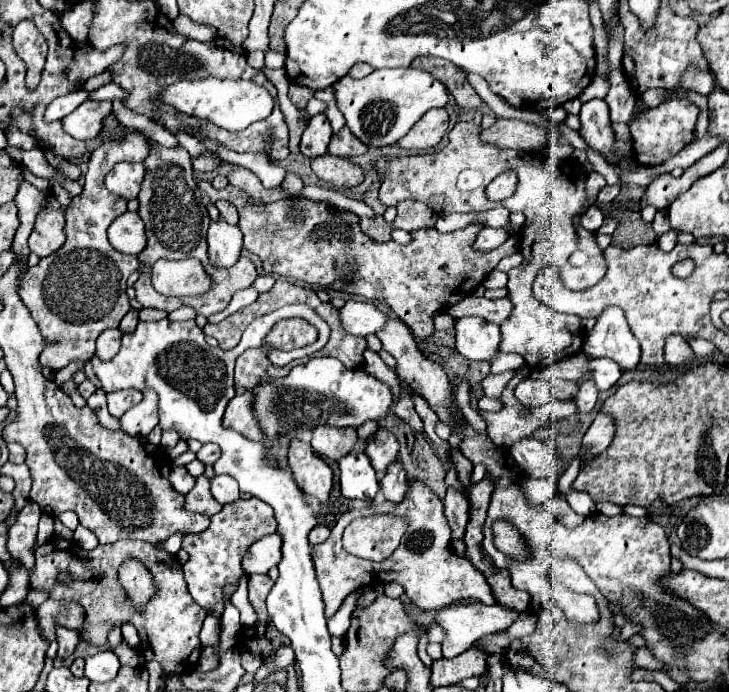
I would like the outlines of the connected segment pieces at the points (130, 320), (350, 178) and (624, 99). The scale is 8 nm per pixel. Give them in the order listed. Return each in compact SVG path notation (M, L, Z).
M131 308L120 322L119 329L123 334L132 333L135 330L138 322L139 322L138 311Z
M330 153L312 159L312 171L334 187L356 187L364 181L364 169L360 165L354 165L348 159L334 157Z
M612 69L608 75L608 83L610 91L604 97L604 101L610 107L610 119L628 123L636 105L636 93L630 87L630 83L626 83L626 75L622 69Z

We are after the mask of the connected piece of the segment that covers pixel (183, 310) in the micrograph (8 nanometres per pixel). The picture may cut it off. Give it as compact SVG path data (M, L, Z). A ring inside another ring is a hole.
M182 306L181 308L168 314L168 319L172 321L185 321L195 319L197 313L194 309L188 306Z

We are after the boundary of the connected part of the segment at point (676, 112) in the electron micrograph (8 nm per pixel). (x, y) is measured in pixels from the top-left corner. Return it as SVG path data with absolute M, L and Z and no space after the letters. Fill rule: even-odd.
M670 99L660 103L654 109L648 109L640 115L638 121L630 125L634 158L640 165L660 165L668 157L680 153L696 137L696 121L700 109L688 99Z

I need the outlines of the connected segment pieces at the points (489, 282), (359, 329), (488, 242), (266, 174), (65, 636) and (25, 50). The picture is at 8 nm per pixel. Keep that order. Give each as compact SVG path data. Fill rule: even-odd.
M494 269L486 279L484 279L484 287L486 289L498 289L498 287L506 287L506 273L502 273L502 271L498 271L498 269Z
M350 299L340 309L340 319L342 319L342 325L348 333L368 337L368 335L376 335L378 331L382 331L382 327L386 327L388 315L382 313L370 301Z
M484 227L484 229L478 233L474 247L476 247L478 251L492 251L492 249L500 247L508 237L510 237L510 233L508 233L506 229Z
M206 139L204 145L212 151L218 153L218 157L224 161L224 163L238 163L246 169L250 169L266 189L274 189L274 187L280 187L282 181L284 181L284 169L278 167L276 163L272 163L272 159L266 155L266 151L262 153L234 153L234 151L228 151L228 149L222 149L220 145L216 145L212 139Z
M58 627L56 629L56 641L58 641L56 659L66 659L66 657L70 657L74 653L74 649L78 647L78 643L82 639L80 639L80 633L78 631L70 631L70 629Z
M24 19L18 27L12 31L12 45L17 54L26 63L25 82L27 87L34 87L40 83L40 73L46 61L46 39L44 35L36 29L32 19Z

